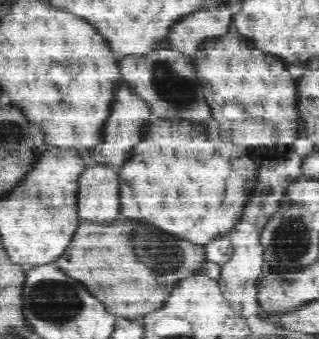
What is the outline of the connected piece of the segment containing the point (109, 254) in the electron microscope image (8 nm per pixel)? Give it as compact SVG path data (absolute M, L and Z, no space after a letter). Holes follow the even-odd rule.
M118 220L114 226L82 223L70 250L56 260L56 266L86 282L86 288L106 304L107 312L116 317L138 318L160 310L180 282L205 272L207 261L205 245L180 240L140 221ZM120 266L124 266L124 272Z

